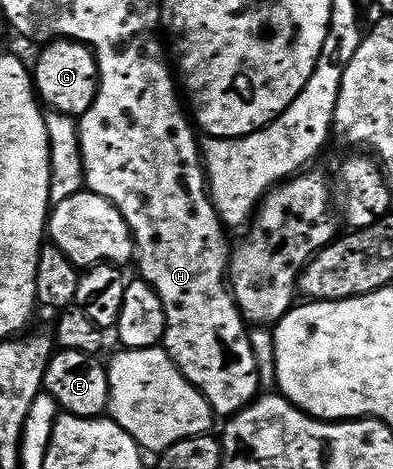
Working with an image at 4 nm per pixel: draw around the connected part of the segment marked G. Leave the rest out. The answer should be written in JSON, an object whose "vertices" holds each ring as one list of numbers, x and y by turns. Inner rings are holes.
{"vertices":[[52,41,32,65,34,87,47,110,80,119,98,94,98,64,94,52,78,41]]}

